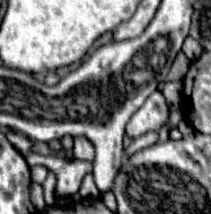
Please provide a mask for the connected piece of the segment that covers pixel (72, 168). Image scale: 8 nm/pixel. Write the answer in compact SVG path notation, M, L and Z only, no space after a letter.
M30 153L26 157L28 165L44 165L48 171L52 171L58 179L56 183L56 195L76 195L80 189L80 183L84 175L92 171L90 161L80 161L80 159L66 159L66 157L56 157L56 155L40 155L40 153Z

